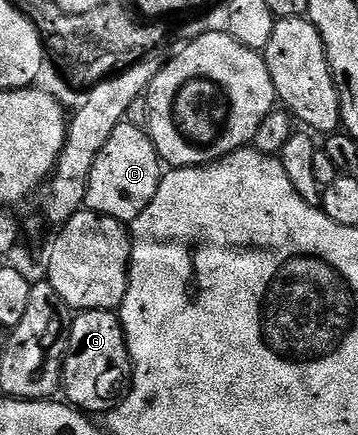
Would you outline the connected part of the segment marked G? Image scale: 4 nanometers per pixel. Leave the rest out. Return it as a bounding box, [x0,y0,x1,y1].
[61,311,131,412]

